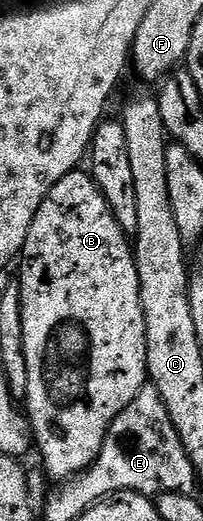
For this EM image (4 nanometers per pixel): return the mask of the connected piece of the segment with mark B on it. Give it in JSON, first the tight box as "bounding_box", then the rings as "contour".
{"bounding_box":[17,171,148,479],"contour":[[[76,171],[65,175],[53,191],[41,203],[41,211],[37,211],[37,219],[33,219],[33,227],[29,227],[29,235],[25,239],[22,254],[23,266],[19,269],[17,283],[21,287],[21,307],[23,308],[23,326],[25,327],[25,363],[29,363],[29,387],[25,398],[25,413],[31,422],[31,431],[37,453],[43,456],[43,465],[58,479],[70,479],[90,468],[97,459],[103,444],[107,439],[107,432],[112,423],[137,399],[137,395],[148,384],[147,376],[147,348],[145,347],[145,315],[141,305],[141,287],[139,286],[139,272],[135,262],[135,251],[128,234],[123,232],[119,221],[113,215],[105,195],[91,178],[90,172]]]}

